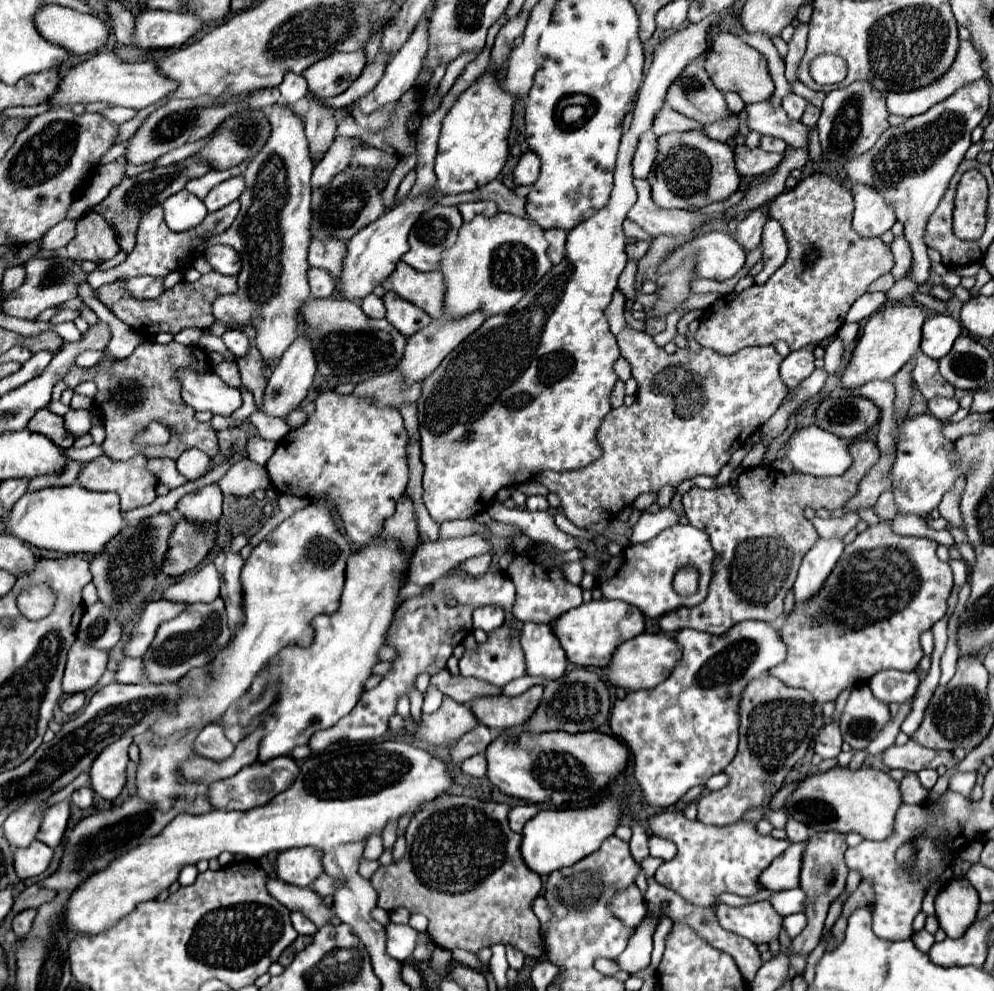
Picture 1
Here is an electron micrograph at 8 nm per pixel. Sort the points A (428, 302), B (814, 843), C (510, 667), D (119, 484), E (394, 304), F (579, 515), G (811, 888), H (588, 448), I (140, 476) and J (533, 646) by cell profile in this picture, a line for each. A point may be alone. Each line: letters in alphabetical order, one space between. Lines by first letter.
A
B G
C
D I
E
F
H
J

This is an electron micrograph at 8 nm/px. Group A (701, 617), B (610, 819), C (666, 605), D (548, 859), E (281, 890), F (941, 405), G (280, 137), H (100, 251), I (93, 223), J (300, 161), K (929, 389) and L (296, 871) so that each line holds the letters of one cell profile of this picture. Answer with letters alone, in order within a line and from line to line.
A
B D
C
E
F
G J
H I
K
L

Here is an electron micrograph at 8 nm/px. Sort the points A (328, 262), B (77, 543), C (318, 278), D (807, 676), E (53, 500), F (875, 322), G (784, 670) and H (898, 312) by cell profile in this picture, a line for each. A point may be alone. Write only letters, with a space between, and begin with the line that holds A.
A
B E
C
D G
F H

